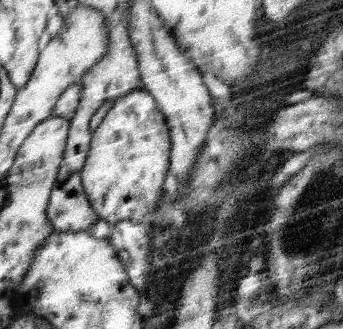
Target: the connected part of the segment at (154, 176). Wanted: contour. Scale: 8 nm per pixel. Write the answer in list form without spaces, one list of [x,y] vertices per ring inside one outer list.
[[[142,88],[113,101],[113,107],[107,113],[100,126],[94,132],[90,146],[87,166],[83,170],[83,184],[89,195],[93,208],[114,226],[122,220],[133,220],[139,223],[147,218],[147,212],[157,207],[163,194],[165,172],[169,168],[169,131],[157,100],[149,91]]]

